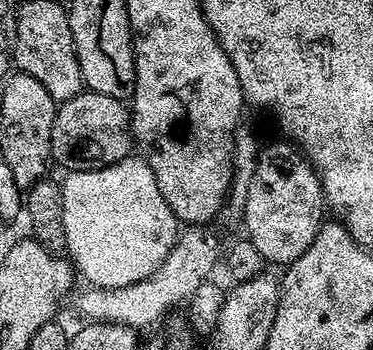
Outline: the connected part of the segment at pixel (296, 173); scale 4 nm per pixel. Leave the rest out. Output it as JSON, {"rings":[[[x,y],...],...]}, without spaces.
{"rings":[[[278,141],[258,154],[252,184],[248,186],[248,199],[244,214],[245,236],[260,251],[263,262],[288,267],[316,239],[324,224],[324,198],[322,180],[313,165],[293,144]]]}

